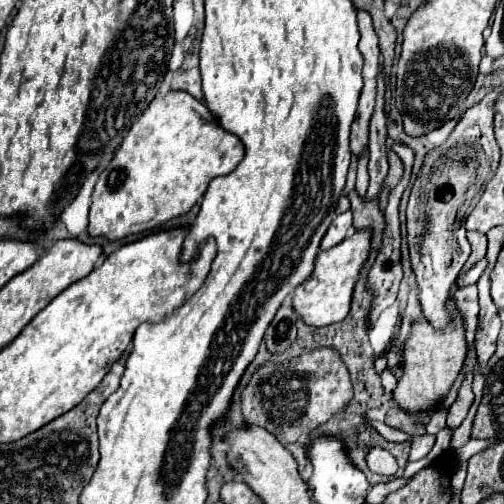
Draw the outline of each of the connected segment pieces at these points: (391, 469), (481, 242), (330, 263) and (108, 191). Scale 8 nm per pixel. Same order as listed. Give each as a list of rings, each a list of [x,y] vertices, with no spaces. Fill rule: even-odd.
[[[372,447],[370,453],[366,455],[366,461],[368,461],[370,471],[386,475],[386,477],[392,477],[396,473],[396,469],[398,469],[396,459],[382,447]]]
[[[468,233],[468,241],[470,241],[470,245],[472,245],[472,255],[470,255],[470,259],[466,261],[466,265],[464,265],[464,269],[460,271],[460,275],[464,275],[468,269],[472,269],[472,267],[486,255],[486,245],[488,245],[486,235],[482,235],[482,233]]]
[[[360,229],[348,235],[342,243],[328,251],[320,251],[316,257],[316,265],[312,271],[312,277],[298,285],[298,289],[292,295],[292,305],[296,313],[314,327],[324,327],[342,321],[352,305],[354,287],[360,279],[360,271],[366,265],[366,259],[372,249],[372,229]]]
[[[170,89],[166,95],[154,97],[154,101],[140,115],[140,119],[132,125],[132,129],[128,131],[128,135],[116,149],[114,159],[110,161],[108,169],[102,171],[94,187],[92,205],[90,205],[90,225],[88,225],[90,235],[94,237],[104,235],[110,241],[116,241],[132,233],[154,229],[166,223],[168,219],[190,211],[190,207],[194,207],[196,201],[206,193],[208,183],[214,177],[226,175],[232,169],[236,169],[236,165],[244,157],[244,143],[230,131],[222,129],[222,125],[214,121],[214,115],[212,115],[212,121],[202,119],[204,113],[208,113],[208,107],[186,91]],[[114,169],[122,171],[122,177],[116,185],[110,183],[110,173]]]

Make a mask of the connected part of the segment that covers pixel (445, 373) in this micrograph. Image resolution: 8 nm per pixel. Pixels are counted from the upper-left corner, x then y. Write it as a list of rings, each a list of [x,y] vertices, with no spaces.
[[[458,283],[452,285],[450,297],[446,301],[446,307],[452,313],[452,321],[444,329],[436,329],[424,315],[416,319],[410,325],[410,335],[404,341],[402,347],[402,375],[394,387],[394,401],[408,413],[428,409],[434,403],[438,403],[452,387],[454,379],[458,377],[464,357],[466,357],[466,327],[464,327],[464,317],[456,305],[456,291],[460,289]]]

